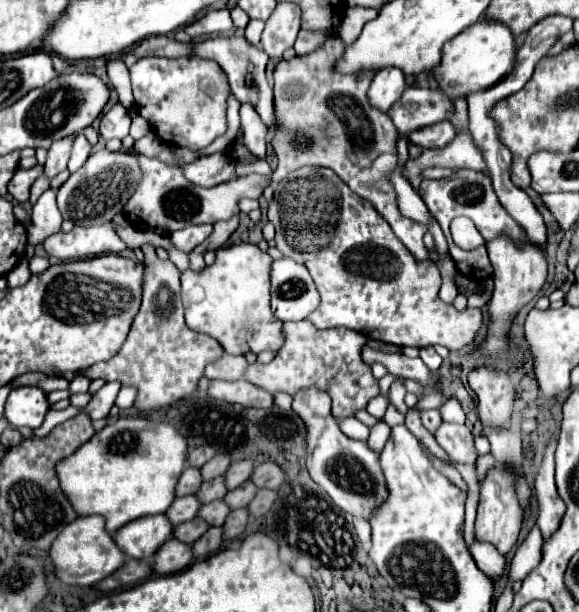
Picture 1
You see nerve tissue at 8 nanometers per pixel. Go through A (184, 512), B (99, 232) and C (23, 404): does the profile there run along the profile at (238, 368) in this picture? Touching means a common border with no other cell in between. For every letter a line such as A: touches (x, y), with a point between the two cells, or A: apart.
A: apart
B: apart
C: apart

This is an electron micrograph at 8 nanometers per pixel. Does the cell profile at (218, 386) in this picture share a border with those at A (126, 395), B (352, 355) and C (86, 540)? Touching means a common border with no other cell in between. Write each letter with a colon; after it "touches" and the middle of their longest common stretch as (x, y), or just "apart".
A: apart
B: touches (259, 386)
C: apart

